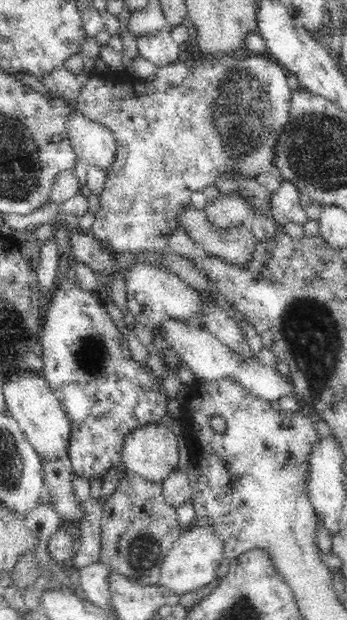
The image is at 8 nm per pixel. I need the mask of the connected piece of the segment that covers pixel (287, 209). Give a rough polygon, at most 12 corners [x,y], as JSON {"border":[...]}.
{"border":[[281,181],[271,194],[270,211],[279,224],[309,218],[293,183]]}

